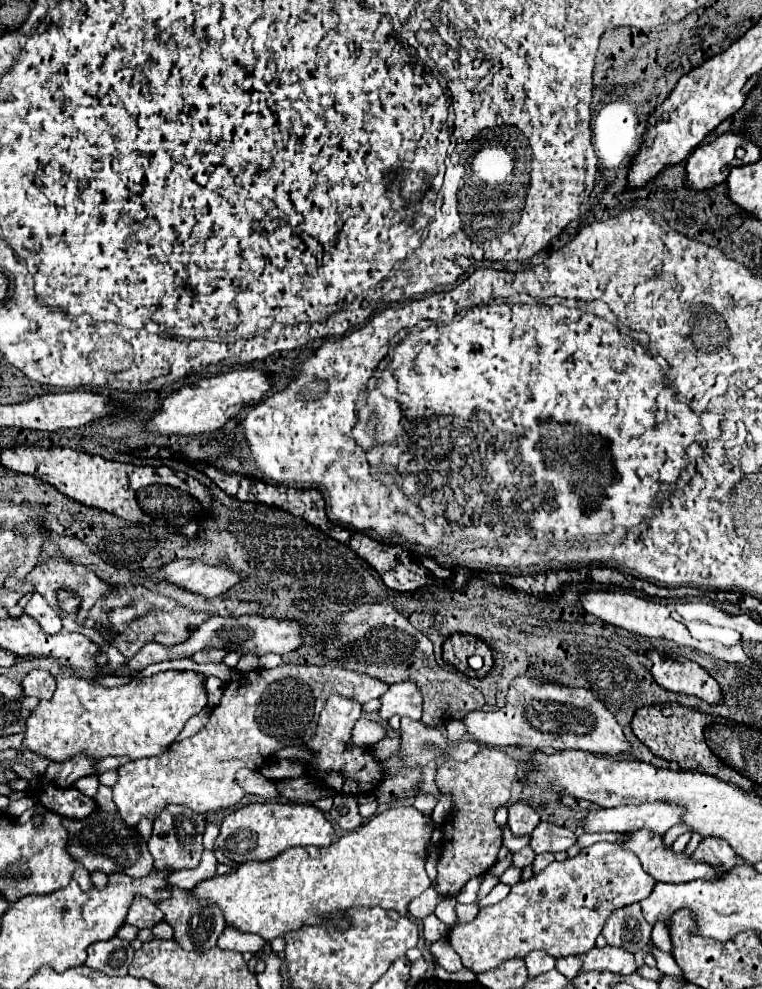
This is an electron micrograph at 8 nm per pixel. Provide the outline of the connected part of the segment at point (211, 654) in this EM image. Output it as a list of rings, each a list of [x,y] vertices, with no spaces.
[[[203,649],[203,651],[199,651],[199,653],[195,653],[193,655],[193,661],[195,663],[219,663],[219,661],[223,661],[223,657],[227,655],[227,651],[223,651],[223,649]]]

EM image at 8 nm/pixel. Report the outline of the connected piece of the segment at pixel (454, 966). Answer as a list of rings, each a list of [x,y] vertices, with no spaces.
[[[445,939],[435,941],[435,943],[431,945],[431,951],[433,951],[433,955],[437,957],[437,963],[439,963],[445,971],[455,973],[455,971],[463,969],[463,965],[461,965],[461,957],[453,951],[453,947],[451,947]]]

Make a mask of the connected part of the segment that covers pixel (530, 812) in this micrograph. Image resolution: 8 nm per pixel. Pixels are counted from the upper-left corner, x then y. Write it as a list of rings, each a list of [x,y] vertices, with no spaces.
[[[513,803],[509,809],[509,819],[507,825],[515,835],[529,835],[537,825],[539,825],[539,815],[537,811],[527,805],[527,803]]]

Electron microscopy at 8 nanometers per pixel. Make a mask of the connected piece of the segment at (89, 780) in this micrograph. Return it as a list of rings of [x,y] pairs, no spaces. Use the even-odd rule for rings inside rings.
[[[83,777],[83,779],[75,781],[73,787],[79,789],[87,797],[95,797],[97,795],[97,787],[99,787],[99,779],[97,777]]]

